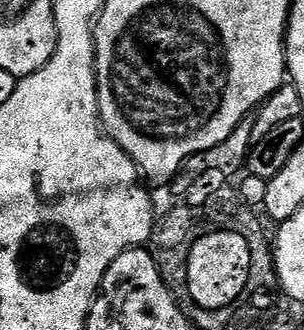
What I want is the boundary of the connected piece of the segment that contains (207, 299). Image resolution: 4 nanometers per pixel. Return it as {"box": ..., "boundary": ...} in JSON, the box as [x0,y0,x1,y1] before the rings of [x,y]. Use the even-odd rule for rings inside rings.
{"box":[186,230,252,312],"boundary":[[[211,230],[192,246],[188,258],[186,289],[199,309],[215,312],[240,298],[252,266],[250,242],[238,230]]]}

